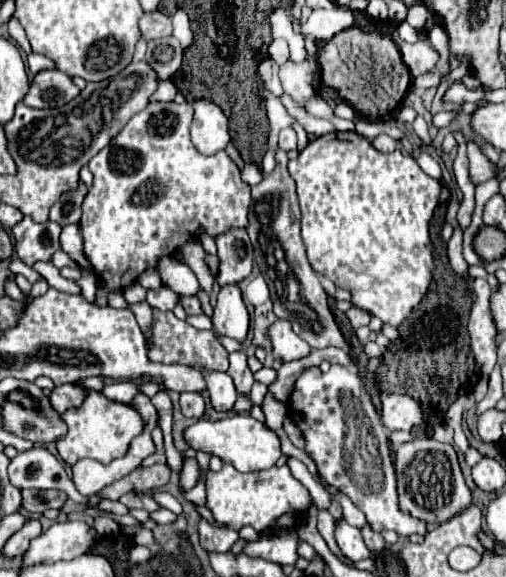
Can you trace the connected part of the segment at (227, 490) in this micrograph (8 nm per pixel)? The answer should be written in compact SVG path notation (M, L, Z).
M229 462L223 464L219 472L209 470L207 472L207 506L211 508L217 522L225 522L229 528L239 530L241 526L249 524L255 530L265 530L273 524L273 520L285 512L303 512L311 496L307 488L291 476L289 466L271 466L267 470L255 470L255 472L237 472L235 466L229 466Z

